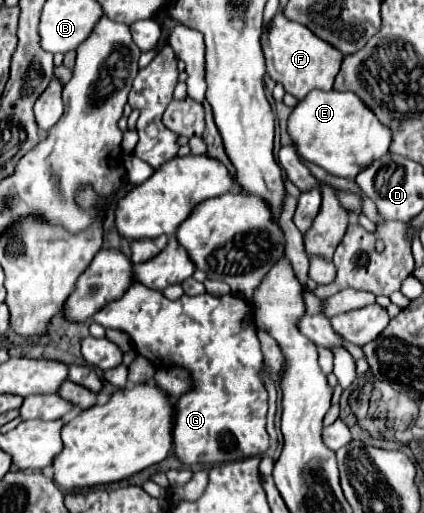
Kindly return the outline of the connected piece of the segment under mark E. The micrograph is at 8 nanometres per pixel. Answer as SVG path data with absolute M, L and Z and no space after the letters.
M312 90L304 100L300 100L290 112L288 134L296 152L304 160L340 178L356 178L356 174L370 166L370 162L384 156L390 148L392 136L356 94L336 90Z

